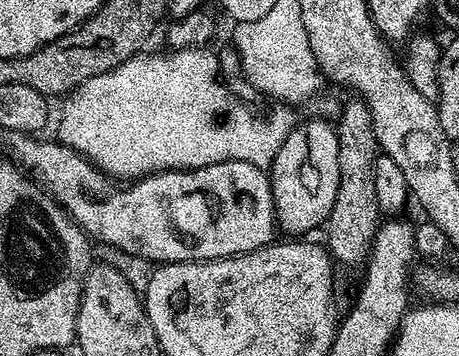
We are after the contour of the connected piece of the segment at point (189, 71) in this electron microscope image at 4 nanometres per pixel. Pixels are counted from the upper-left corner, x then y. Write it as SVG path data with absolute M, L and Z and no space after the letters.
M207 47L172 48L171 53L144 51L129 58L121 67L105 75L95 75L67 94L59 117L58 140L92 161L102 173L123 183L130 183L150 173L167 169L196 169L226 161L248 161L266 170L273 162L281 143L297 124L296 110L275 107L262 121L235 97L219 72L219 58Z

